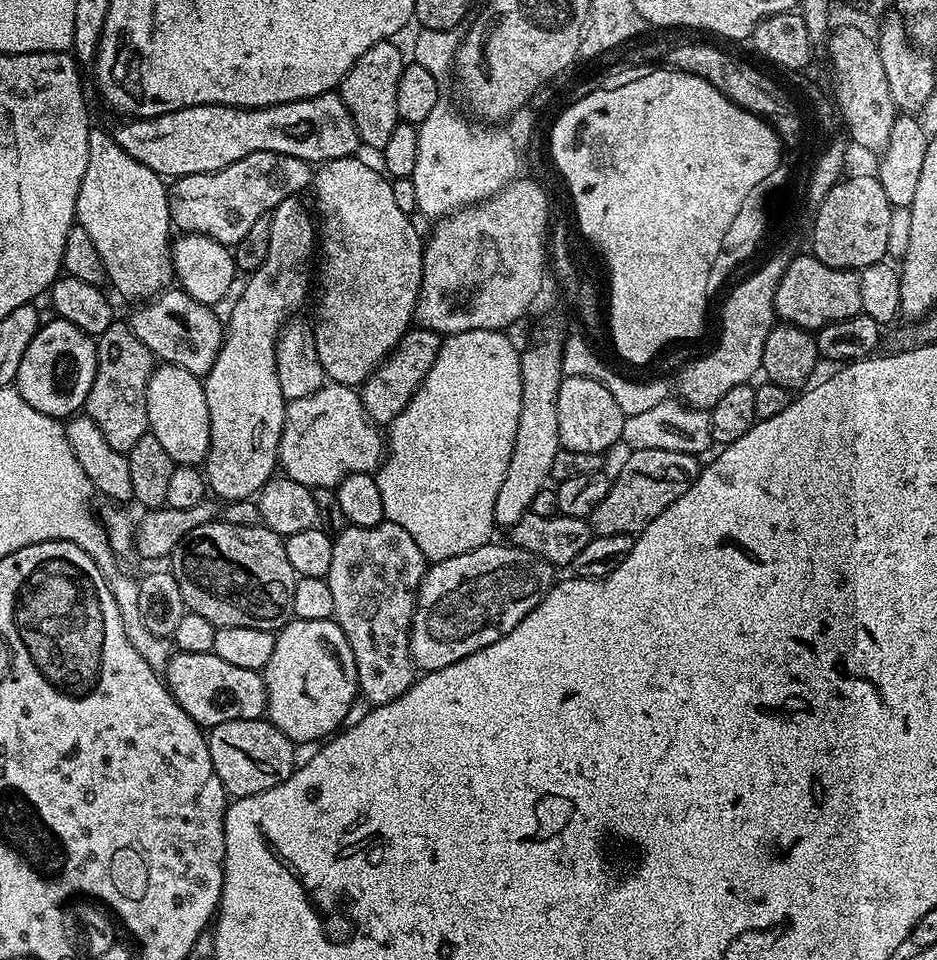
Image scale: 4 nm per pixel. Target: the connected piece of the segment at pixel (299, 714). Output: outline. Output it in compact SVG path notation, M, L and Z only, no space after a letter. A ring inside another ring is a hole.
M335 619L289 620L276 632L274 654L270 654L270 662L266 662L262 675L268 698L267 719L296 746L331 737L349 719L347 716L352 708L352 699L358 696L354 654L350 650L350 642L346 642L346 634L342 634Z

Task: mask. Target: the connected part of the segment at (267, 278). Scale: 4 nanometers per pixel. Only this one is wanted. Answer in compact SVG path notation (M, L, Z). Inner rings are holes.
M291 196L272 209L270 248L266 260L247 277L248 285L241 290L228 320L226 316L224 341L218 350L218 358L214 358L214 366L210 366L207 376L203 377L206 410L210 410L210 450L202 471L211 495L224 502L253 499L262 490L264 483L273 479L278 468L276 455L282 438L286 401L282 386L278 386L276 340L280 337L280 329L292 314L288 312L294 311L308 296L308 263L312 256L314 260L318 248L318 228L313 213L309 205L307 208L302 201Z

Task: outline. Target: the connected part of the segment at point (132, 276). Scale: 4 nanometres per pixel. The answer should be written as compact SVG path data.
M100 130L90 134L90 158L86 162L86 174L82 178L82 186L78 190L76 203L76 223L90 234L90 242L94 242L98 250L98 258L102 258L102 266L107 283L113 284L128 300L144 302L155 298L173 283L172 246L174 243L174 225L168 209L170 188L165 177L160 176L150 166L142 166L130 154L118 146L111 135Z

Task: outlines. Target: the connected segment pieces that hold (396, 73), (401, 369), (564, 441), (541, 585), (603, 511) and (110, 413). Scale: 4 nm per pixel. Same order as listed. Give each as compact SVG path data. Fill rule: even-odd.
M383 40L370 46L370 50L366 50L366 54L354 62L354 66L340 82L338 95L354 118L360 143L365 149L383 150L390 134L394 134L394 126L401 123L398 114L398 78L402 78L405 63L406 56L400 53L396 42Z
M419 326L413 327L396 343L396 349L359 385L361 397L368 398L372 392L372 404L371 400L365 403L364 409L373 424L387 426L394 418L398 418L398 414L402 414L402 410L412 400L412 394L420 389L420 381L428 373L428 368L434 366L441 339L438 332Z
M565 376L558 386L558 434L561 449L587 454L607 453L607 448L621 443L624 417L610 390L594 377Z
M489 542L478 550L437 560L425 571L420 591L416 593L410 634L412 663L417 669L442 670L442 666L450 666L498 642L534 606L542 603L544 595L552 589L553 565L532 552L496 543Z
M632 450L627 453L620 473L608 485L606 498L598 502L590 517L590 527L598 536L639 534L662 510L666 510L700 476L701 461L674 450Z
M112 323L102 335L95 337L95 342L96 373L83 411L92 419L94 426L98 426L98 430L102 430L102 438L106 438L106 442L110 442L110 446L114 446L114 450L126 454L132 449L134 442L138 442L138 438L142 438L148 432L146 386L154 367L154 357L145 344L138 342L138 338L127 323Z

